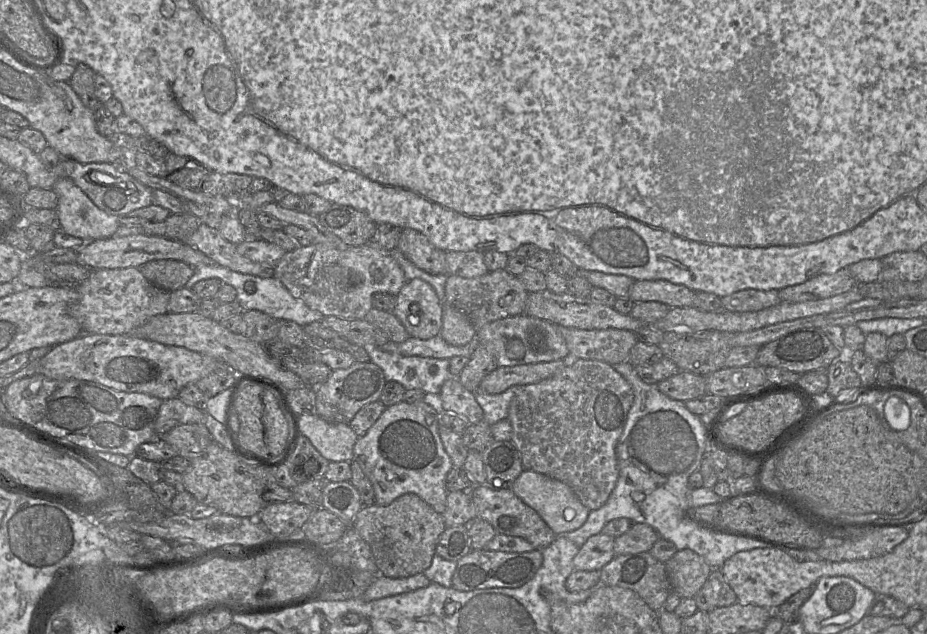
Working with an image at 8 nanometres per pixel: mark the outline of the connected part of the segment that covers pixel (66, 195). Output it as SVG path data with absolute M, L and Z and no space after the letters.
M58 179L52 189L58 197L56 211L60 220L60 229L66 234L89 242L112 237L120 226L119 217L99 209L71 179Z

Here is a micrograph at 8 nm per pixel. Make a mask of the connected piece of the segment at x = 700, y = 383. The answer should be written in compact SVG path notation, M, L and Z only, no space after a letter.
M679 371L656 385L662 394L681 402L697 399L707 393L706 376L687 371Z

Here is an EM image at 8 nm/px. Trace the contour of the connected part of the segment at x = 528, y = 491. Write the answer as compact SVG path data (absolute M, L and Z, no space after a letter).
M524 469L512 483L511 490L540 515L556 536L580 528L586 522L590 512L568 485L535 471Z

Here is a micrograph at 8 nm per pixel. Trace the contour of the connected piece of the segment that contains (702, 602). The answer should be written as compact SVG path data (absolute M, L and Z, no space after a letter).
M712 570L707 581L694 597L698 610L710 612L736 603L737 596L720 570Z

